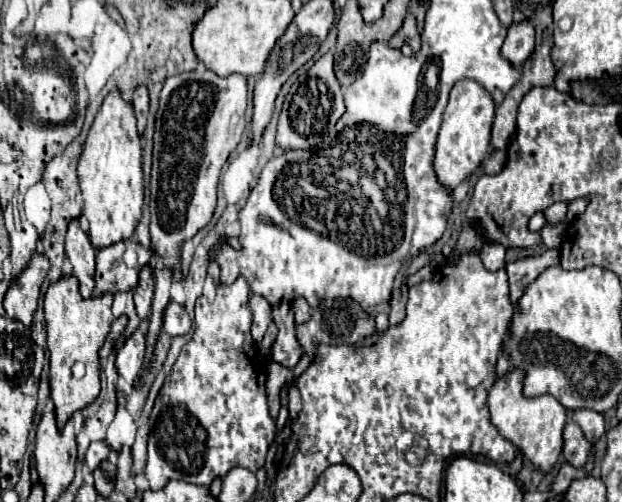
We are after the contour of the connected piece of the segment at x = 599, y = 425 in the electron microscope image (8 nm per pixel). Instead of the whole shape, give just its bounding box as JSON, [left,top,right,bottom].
[573,410,605,444]

